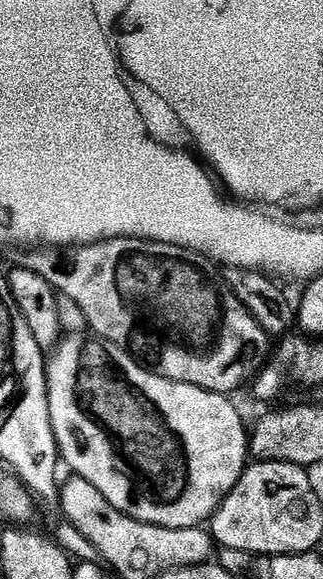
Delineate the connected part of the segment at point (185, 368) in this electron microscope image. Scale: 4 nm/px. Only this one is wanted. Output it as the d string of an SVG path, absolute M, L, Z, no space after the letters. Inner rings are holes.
M113 238L110 242L82 247L74 254L77 255L66 266L53 266L50 270L48 260L43 258L35 264L36 271L48 277L54 290L71 297L83 308L89 330L97 333L94 335L100 341L126 350L154 374L216 394L233 396L240 386L248 387L270 361L270 336L238 300L230 283L225 278L217 278L214 263L202 253L138 238Z

